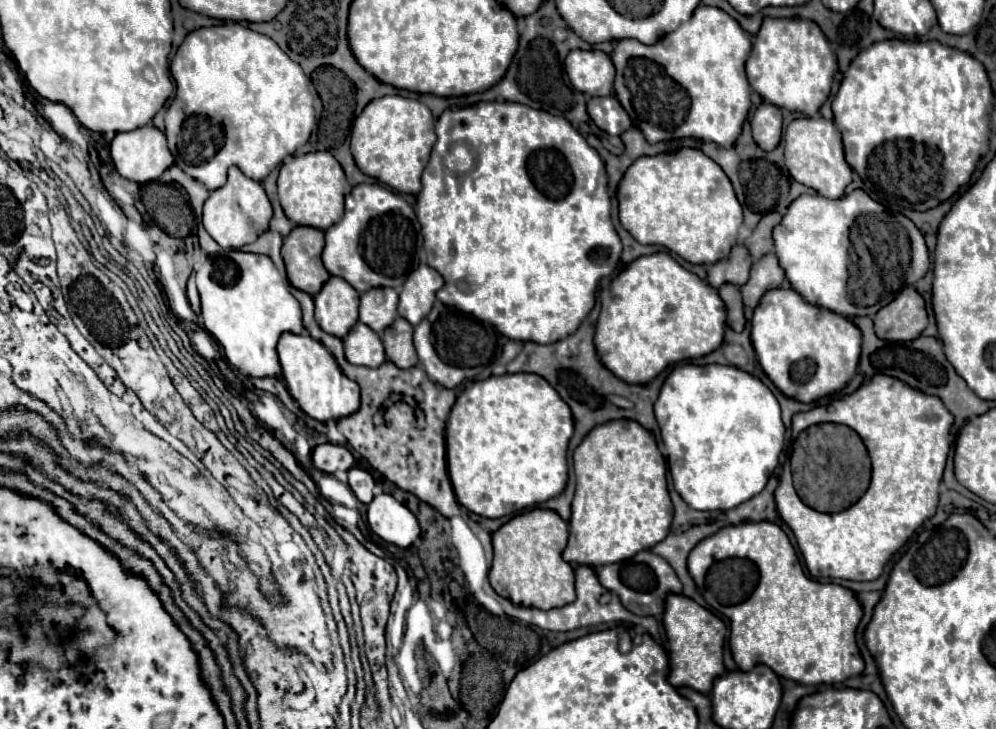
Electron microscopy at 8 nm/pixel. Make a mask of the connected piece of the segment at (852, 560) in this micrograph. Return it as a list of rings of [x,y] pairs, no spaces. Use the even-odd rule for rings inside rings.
[[[872,376],[872,380],[866,380],[858,390],[854,390],[848,396],[842,396],[840,400],[832,400],[828,406],[816,406],[808,412],[798,412],[792,418],[792,432],[800,434],[804,428],[812,424],[820,424],[820,422],[846,424],[860,434],[866,448],[870,446],[868,448],[872,470],[870,486],[866,494],[854,506],[836,514],[824,514],[806,506],[798,498],[792,486],[792,478],[784,476],[780,480],[780,486],[776,488],[778,512],[782,520],[792,528],[798,548],[812,576],[846,578],[846,580],[876,580],[882,574],[888,558],[914,534],[914,530],[924,520],[936,514],[938,486],[942,481],[942,472],[944,472],[946,458],[948,458],[953,440],[950,435],[950,426],[954,422],[952,414],[948,412],[948,408],[944,408],[938,396],[928,396],[920,390],[908,388],[908,384],[892,376]]]

